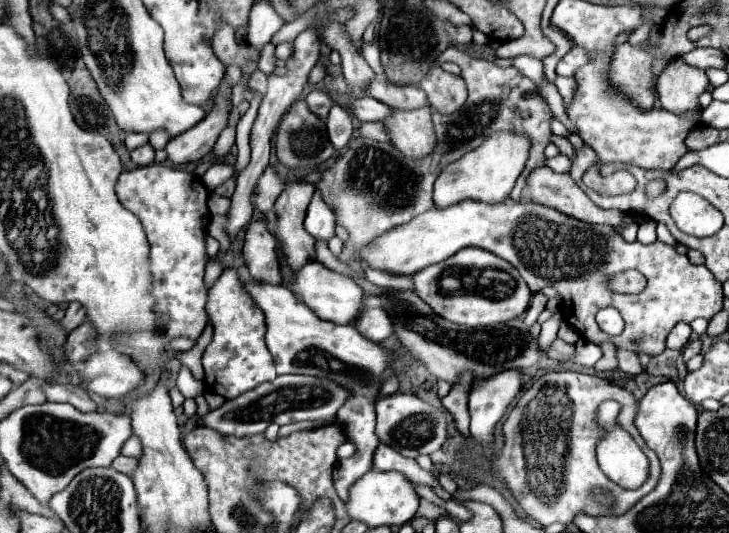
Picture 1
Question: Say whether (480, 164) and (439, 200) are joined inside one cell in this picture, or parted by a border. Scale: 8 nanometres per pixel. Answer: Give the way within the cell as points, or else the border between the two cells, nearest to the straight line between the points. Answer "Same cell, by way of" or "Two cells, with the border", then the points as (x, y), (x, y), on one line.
Same cell, by way of (464, 183)

